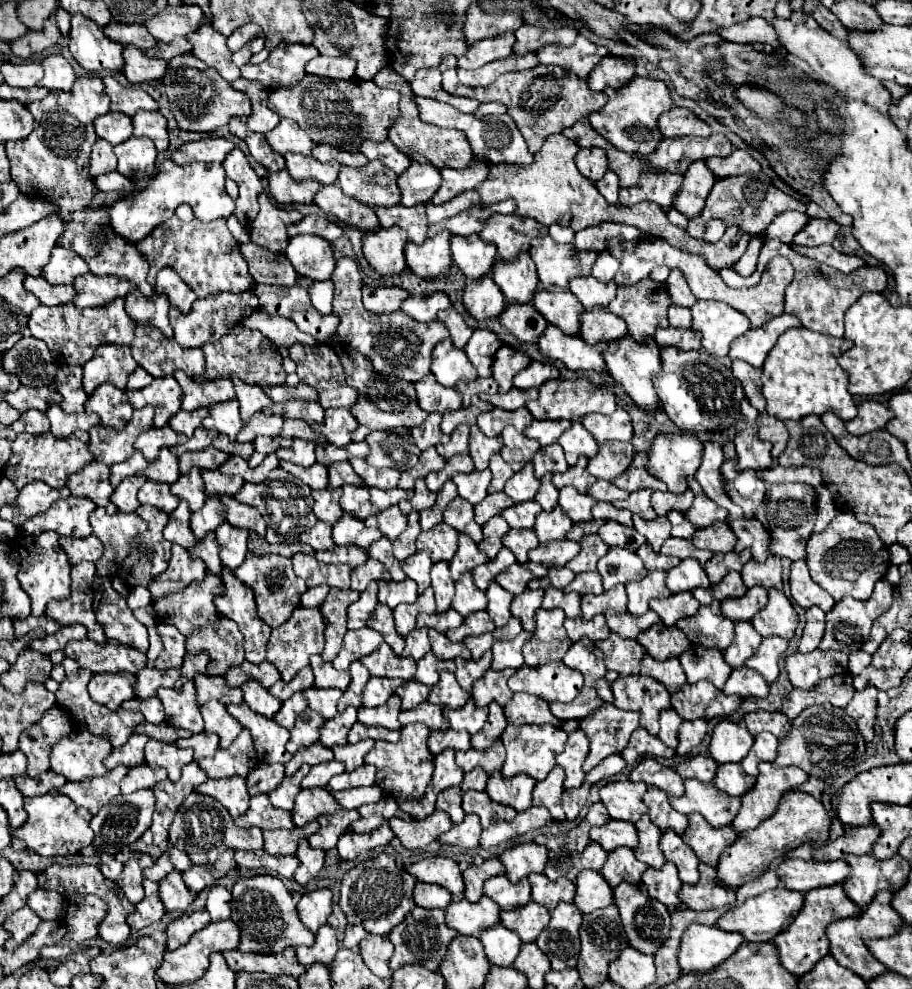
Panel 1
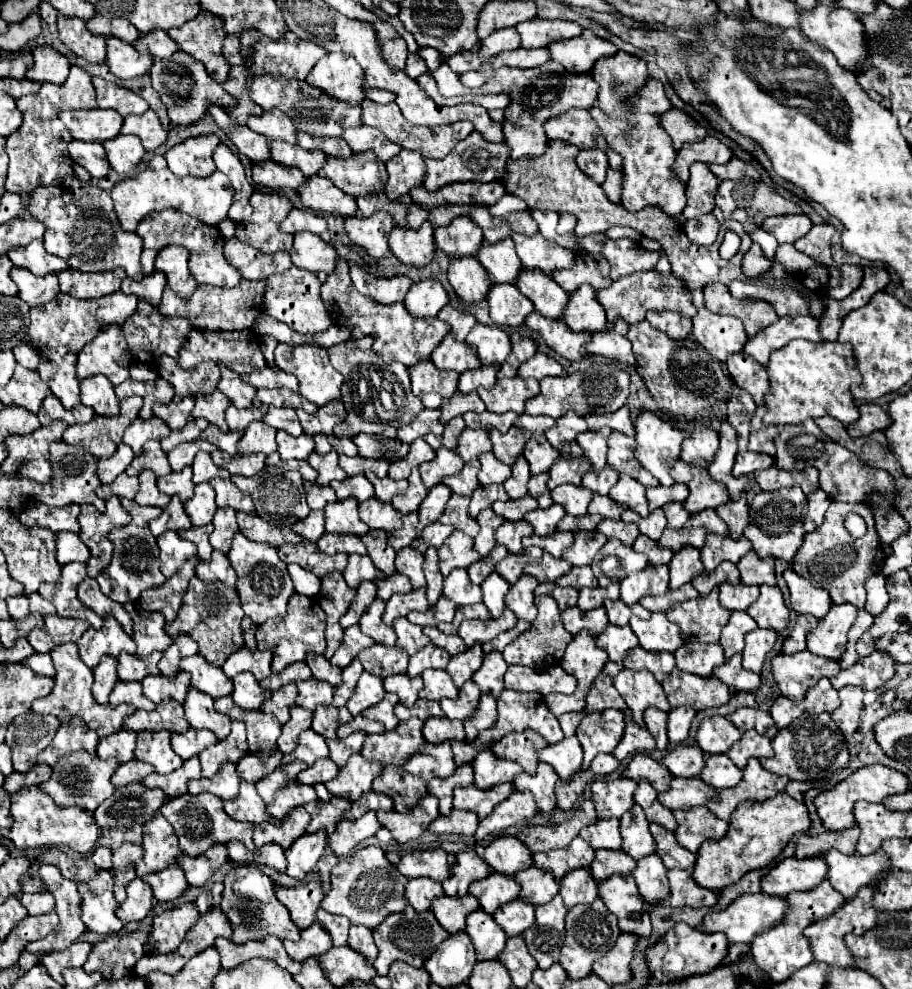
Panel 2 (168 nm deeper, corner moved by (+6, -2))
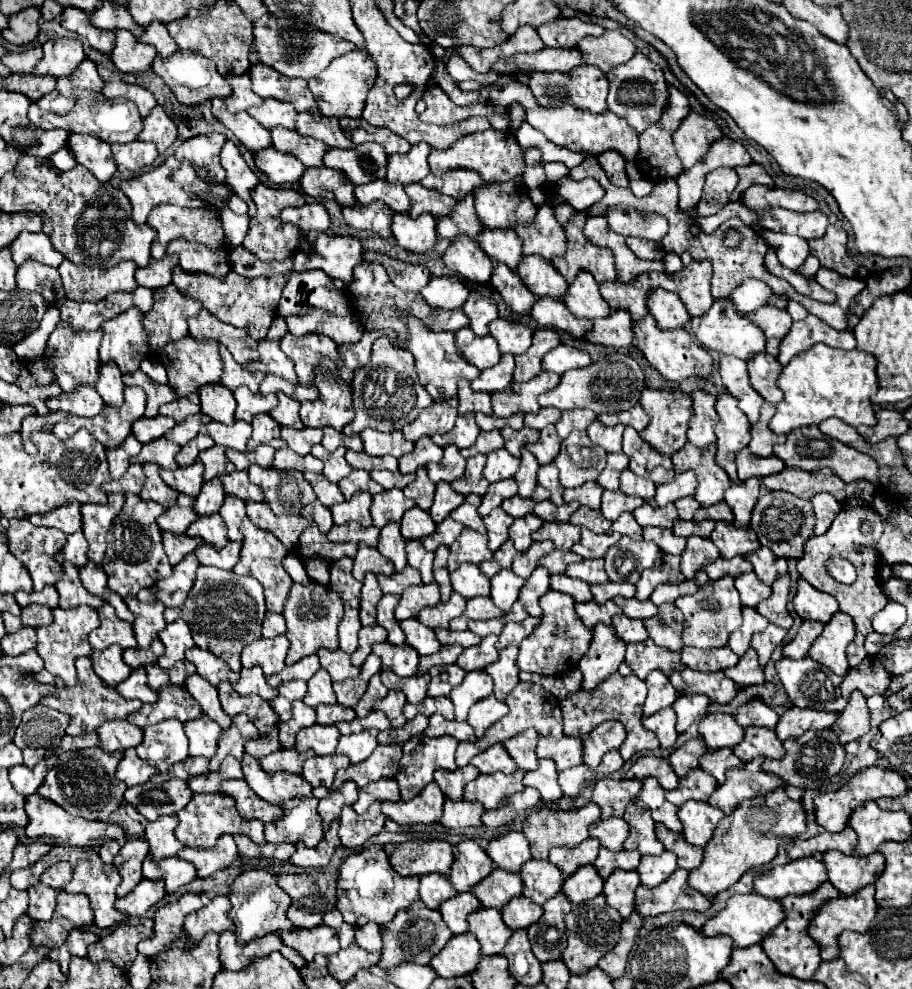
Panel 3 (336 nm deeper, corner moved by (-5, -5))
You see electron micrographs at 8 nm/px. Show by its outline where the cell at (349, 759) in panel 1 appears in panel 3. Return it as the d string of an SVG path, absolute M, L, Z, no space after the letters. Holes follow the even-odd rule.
M364 730L358 734L342 736L336 746L336 754L346 754L352 760L352 764L358 764L366 760L374 752L376 746L378 746L376 730Z

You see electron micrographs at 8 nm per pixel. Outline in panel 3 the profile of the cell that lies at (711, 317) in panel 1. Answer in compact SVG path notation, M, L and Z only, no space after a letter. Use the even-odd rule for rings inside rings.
M728 298L714 300L712 308L706 314L702 314L698 318L692 318L690 328L692 328L694 336L702 342L704 348L720 352L720 354L732 354L740 360L748 360L752 354L764 352L764 344L766 344L764 342L764 332L760 332L760 328L756 328L752 320L738 314Z

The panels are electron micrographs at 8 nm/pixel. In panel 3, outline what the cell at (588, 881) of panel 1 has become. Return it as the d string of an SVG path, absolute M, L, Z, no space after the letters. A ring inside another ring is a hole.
M588 864L588 866L580 866L580 870L576 870L576 874L568 876L564 880L562 892L570 898L570 902L580 904L580 902L592 900L594 896L600 896L602 884L604 884L604 880L600 878L600 874L596 874L596 868L592 864Z

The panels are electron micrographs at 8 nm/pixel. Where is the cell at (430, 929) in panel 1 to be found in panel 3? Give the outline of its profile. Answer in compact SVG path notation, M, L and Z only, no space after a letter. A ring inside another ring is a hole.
M416 900L412 906L400 910L392 922L380 926L380 936L384 942L384 950L382 950L382 958L380 958L378 966L380 968L392 968L392 966L398 966L400 962L430 964L430 960L452 938L452 932L444 924L438 910L430 910L424 906L422 900Z

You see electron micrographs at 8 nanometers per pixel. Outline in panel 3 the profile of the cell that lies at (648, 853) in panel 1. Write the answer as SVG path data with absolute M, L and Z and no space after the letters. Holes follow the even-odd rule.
M632 800L624 814L624 820L630 826L630 836L624 842L624 850L638 850L640 854L660 854L664 846L654 834L654 820L648 806L640 800Z

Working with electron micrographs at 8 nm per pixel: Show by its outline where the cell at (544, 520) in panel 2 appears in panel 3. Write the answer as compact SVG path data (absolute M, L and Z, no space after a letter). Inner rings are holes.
M544 500L544 502L540 502L540 504L534 506L534 514L540 516L542 520L546 520L546 522L556 520L556 510L558 510L558 506L552 504L550 500Z

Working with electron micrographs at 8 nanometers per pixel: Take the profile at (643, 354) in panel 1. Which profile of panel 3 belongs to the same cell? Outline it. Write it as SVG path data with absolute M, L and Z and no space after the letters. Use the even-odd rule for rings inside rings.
M616 310L608 318L594 320L592 334L586 338L592 344L614 346L614 348L628 348L634 342L632 334L632 318L626 310Z

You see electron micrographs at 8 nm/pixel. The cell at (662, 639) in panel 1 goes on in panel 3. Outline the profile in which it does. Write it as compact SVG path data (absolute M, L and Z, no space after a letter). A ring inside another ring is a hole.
M664 604L658 606L658 614L644 620L644 626L650 634L650 638L668 650L682 650L682 624L684 624L684 616L682 612L674 606L674 604Z

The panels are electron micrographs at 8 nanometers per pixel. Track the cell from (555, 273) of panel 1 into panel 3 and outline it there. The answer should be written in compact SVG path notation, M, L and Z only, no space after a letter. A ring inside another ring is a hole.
M546 202L538 206L536 222L530 222L528 226L514 226L514 230L524 242L524 254L540 254L550 260L566 250L564 230L560 222L556 222L554 208Z

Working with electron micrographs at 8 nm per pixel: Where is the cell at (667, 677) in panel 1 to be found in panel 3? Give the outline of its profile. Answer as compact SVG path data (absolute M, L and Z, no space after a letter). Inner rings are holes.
M650 638L646 642L628 644L626 664L630 666L632 674L636 674L640 680L646 680L646 676L652 670L660 670L666 676L670 676L676 670L684 670L684 664L680 662L678 652L664 650L664 648L656 646Z

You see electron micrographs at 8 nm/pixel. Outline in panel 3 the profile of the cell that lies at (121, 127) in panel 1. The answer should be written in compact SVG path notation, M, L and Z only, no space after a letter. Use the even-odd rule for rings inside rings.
M76 90L76 104L74 108L64 114L64 116L58 116L58 114L52 114L52 112L46 112L46 110L40 110L36 106L36 102L30 104L28 108L28 118L40 126L40 124L46 124L44 130L54 130L54 128L62 128L70 134L74 132L80 132L80 134L92 134L92 136L98 136L102 138L104 142L112 144L112 142L120 142L120 144L126 144L126 142L132 142L138 138L140 130L142 130L142 116L138 114L136 110L136 104L134 102L128 102L128 100L108 100L104 98L104 94L100 92L92 92L92 90Z

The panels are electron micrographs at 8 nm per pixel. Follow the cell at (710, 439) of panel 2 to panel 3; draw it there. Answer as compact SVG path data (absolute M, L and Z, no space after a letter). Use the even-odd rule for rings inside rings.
M694 390L692 392L692 422L690 422L690 430L688 430L688 440L696 446L708 446L716 442L716 434L714 434L714 424L716 424L716 410L714 410L714 402L716 398L710 392L704 390Z

